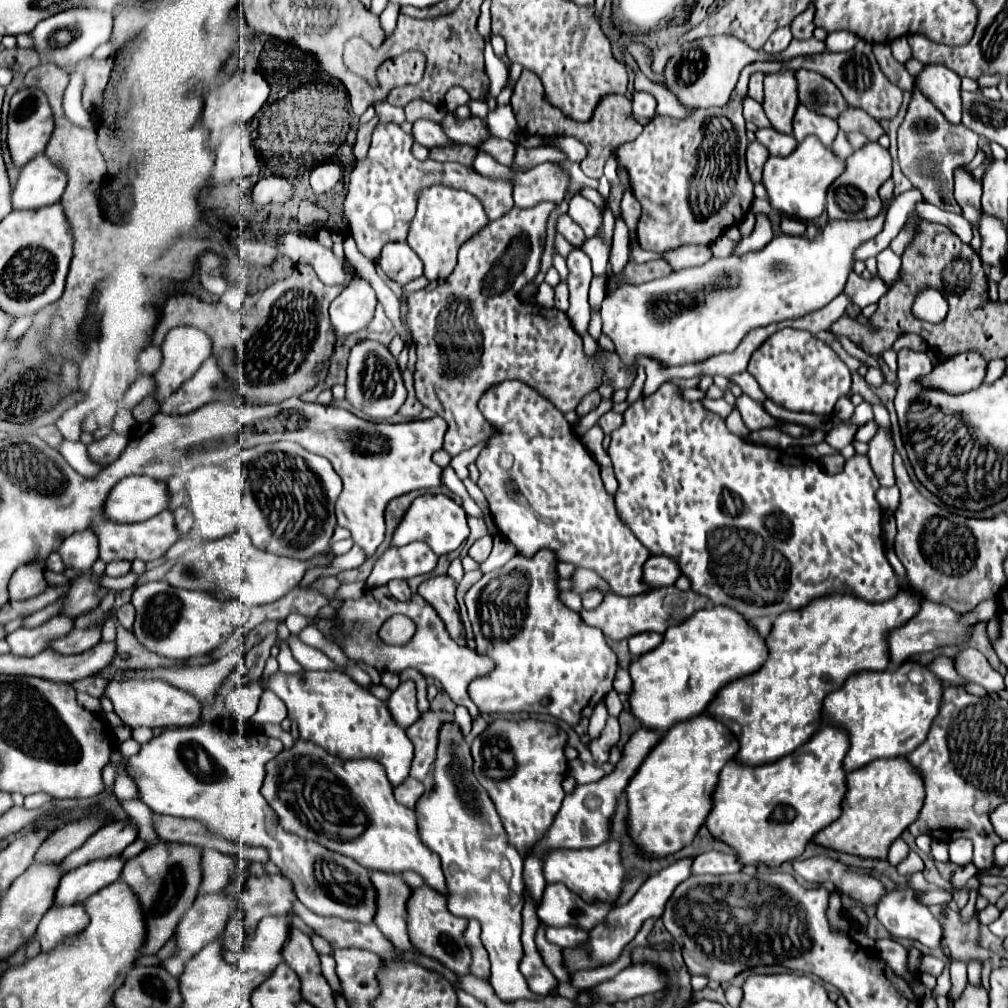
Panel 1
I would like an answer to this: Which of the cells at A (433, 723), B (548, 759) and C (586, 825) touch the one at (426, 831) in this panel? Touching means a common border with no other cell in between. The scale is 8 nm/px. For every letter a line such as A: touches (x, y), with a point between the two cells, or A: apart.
A: touches (437, 747)
B: touches (493, 804)
C: touches (522, 874)

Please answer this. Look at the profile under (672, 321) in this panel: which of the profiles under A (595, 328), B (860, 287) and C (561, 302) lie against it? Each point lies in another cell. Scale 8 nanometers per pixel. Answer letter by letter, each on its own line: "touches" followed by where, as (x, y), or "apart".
A: touches (601, 320)
B: touches (846, 281)
C: apart

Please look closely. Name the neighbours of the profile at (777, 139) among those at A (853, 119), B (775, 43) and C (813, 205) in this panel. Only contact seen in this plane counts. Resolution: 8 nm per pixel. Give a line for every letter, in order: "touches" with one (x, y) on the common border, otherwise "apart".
A: apart
B: apart
C: touches (786, 154)

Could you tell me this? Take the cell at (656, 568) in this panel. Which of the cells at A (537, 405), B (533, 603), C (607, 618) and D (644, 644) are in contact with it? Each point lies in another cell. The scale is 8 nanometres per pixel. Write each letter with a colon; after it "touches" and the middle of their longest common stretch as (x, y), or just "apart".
A: touches (642, 574)
B: apart
C: touches (663, 585)
D: apart

